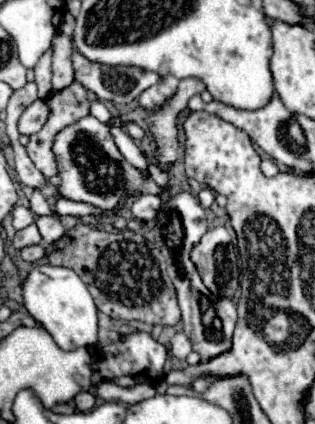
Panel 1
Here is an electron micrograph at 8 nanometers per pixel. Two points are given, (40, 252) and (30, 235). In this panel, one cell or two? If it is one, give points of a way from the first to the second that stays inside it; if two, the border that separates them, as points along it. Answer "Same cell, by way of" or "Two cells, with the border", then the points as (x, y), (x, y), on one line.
Two cells, with the border (17, 253), (20, 250), (22, 250), (22, 248), (26, 248), (26, 246), (33, 246), (34, 244), (43, 243)

